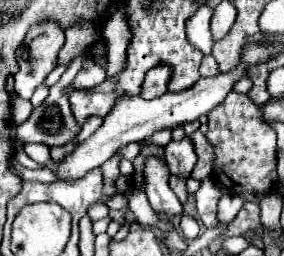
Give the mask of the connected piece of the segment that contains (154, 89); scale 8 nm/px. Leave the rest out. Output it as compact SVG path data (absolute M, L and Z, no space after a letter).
M158 64L156 68L152 68L152 72L146 74L146 80L142 84L142 94L140 96L154 98L154 96L166 94L170 78L172 78L172 68L168 68L166 64Z

